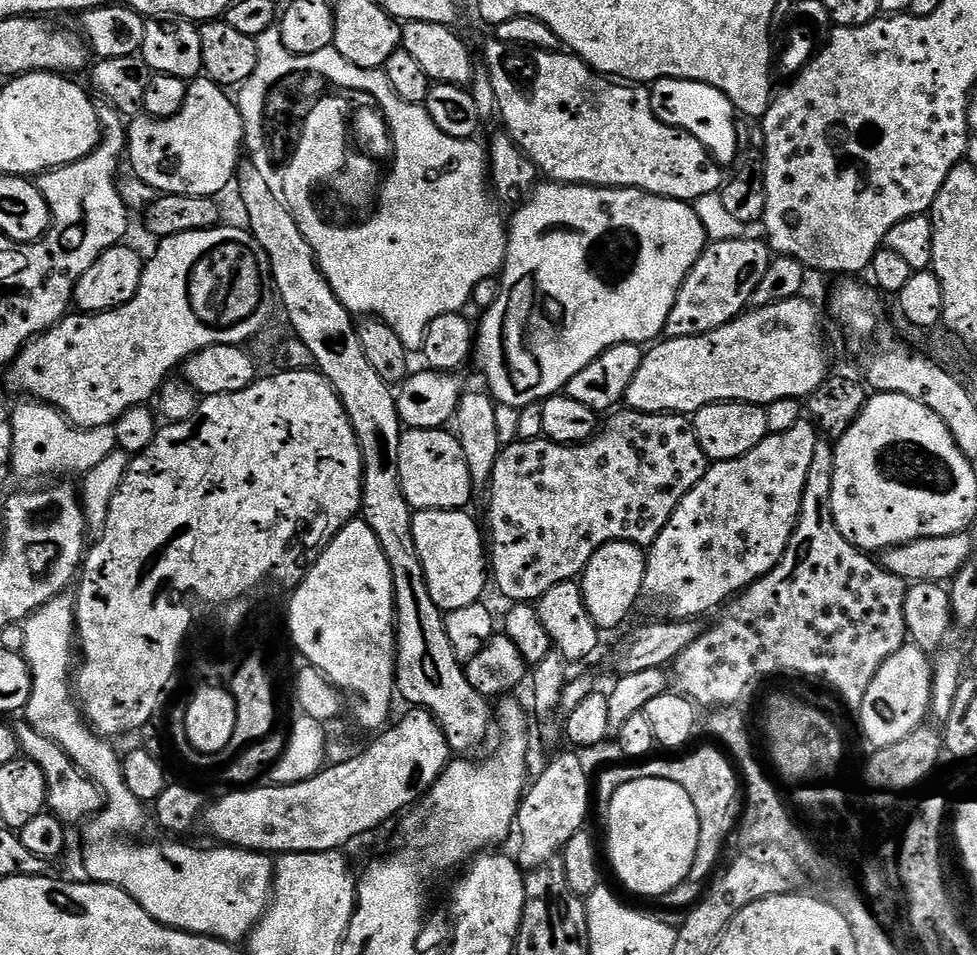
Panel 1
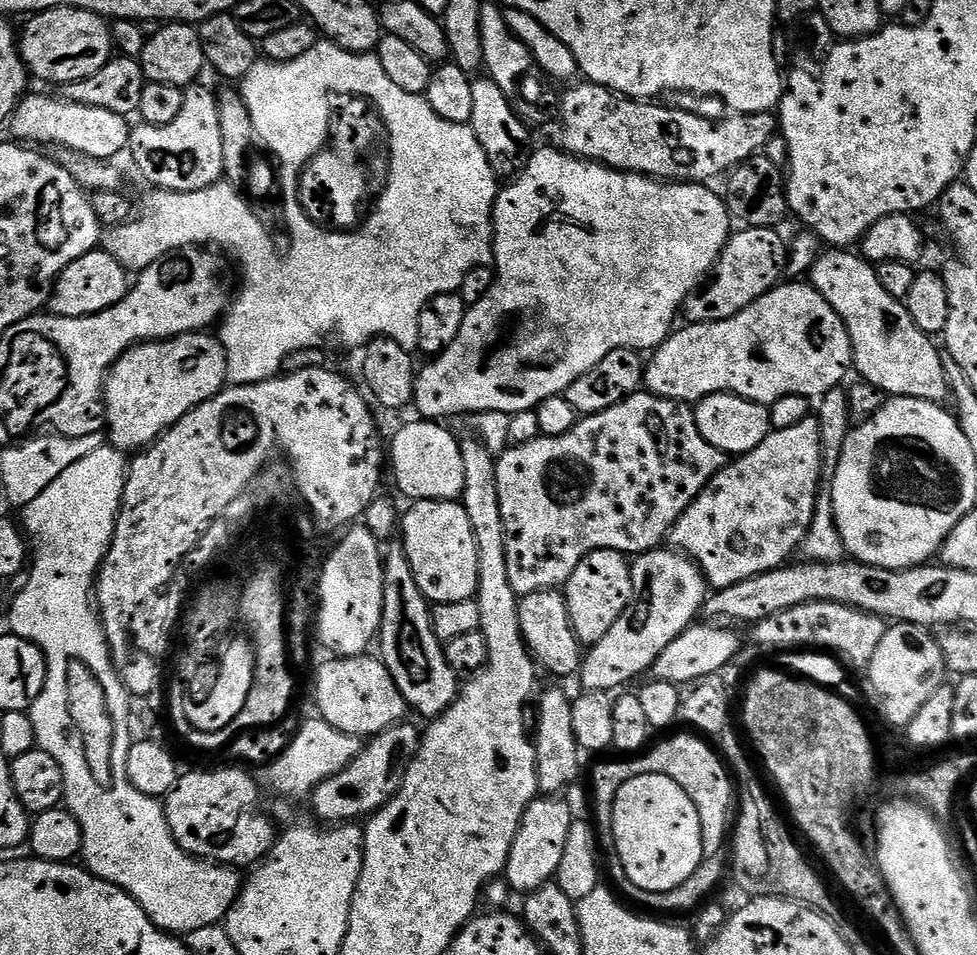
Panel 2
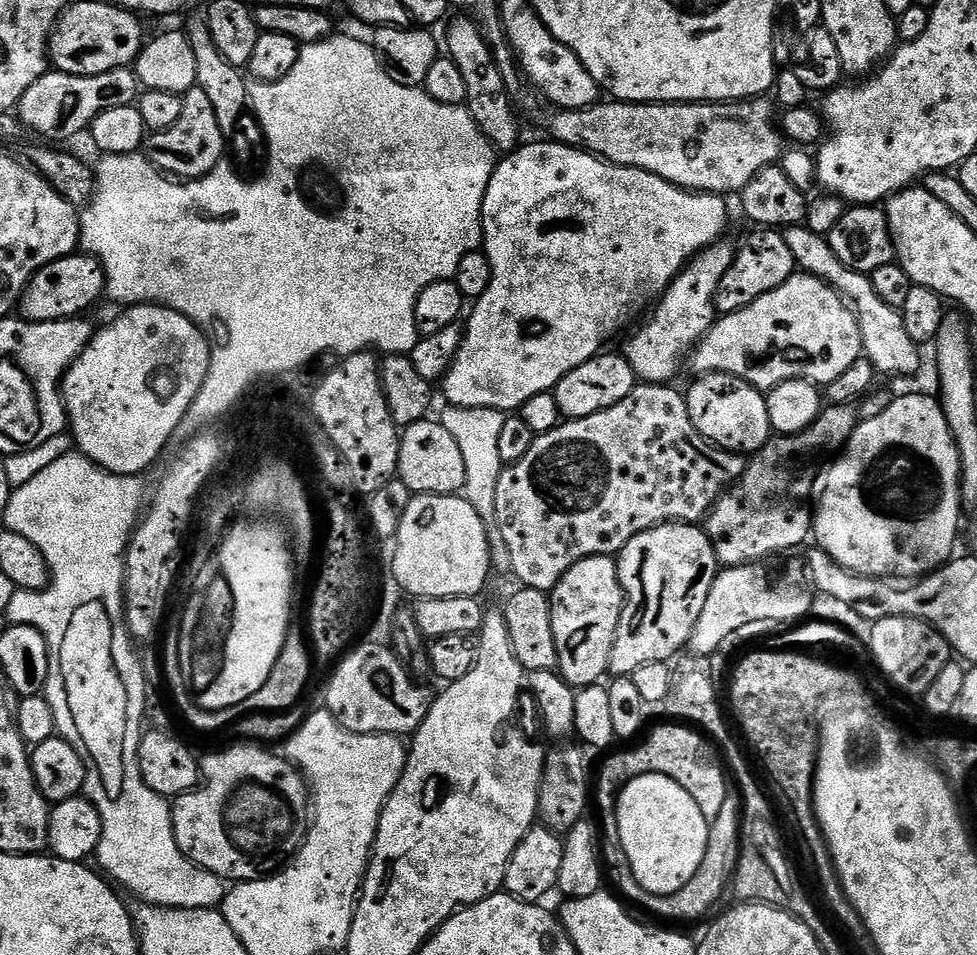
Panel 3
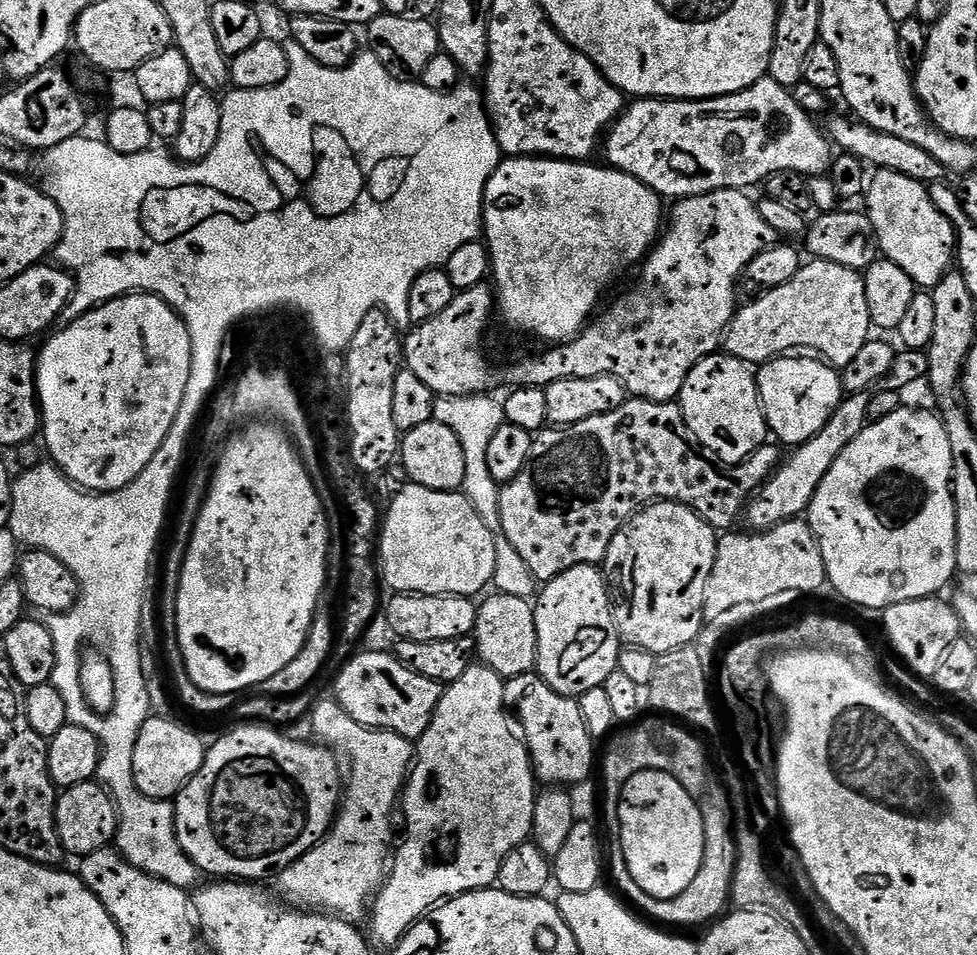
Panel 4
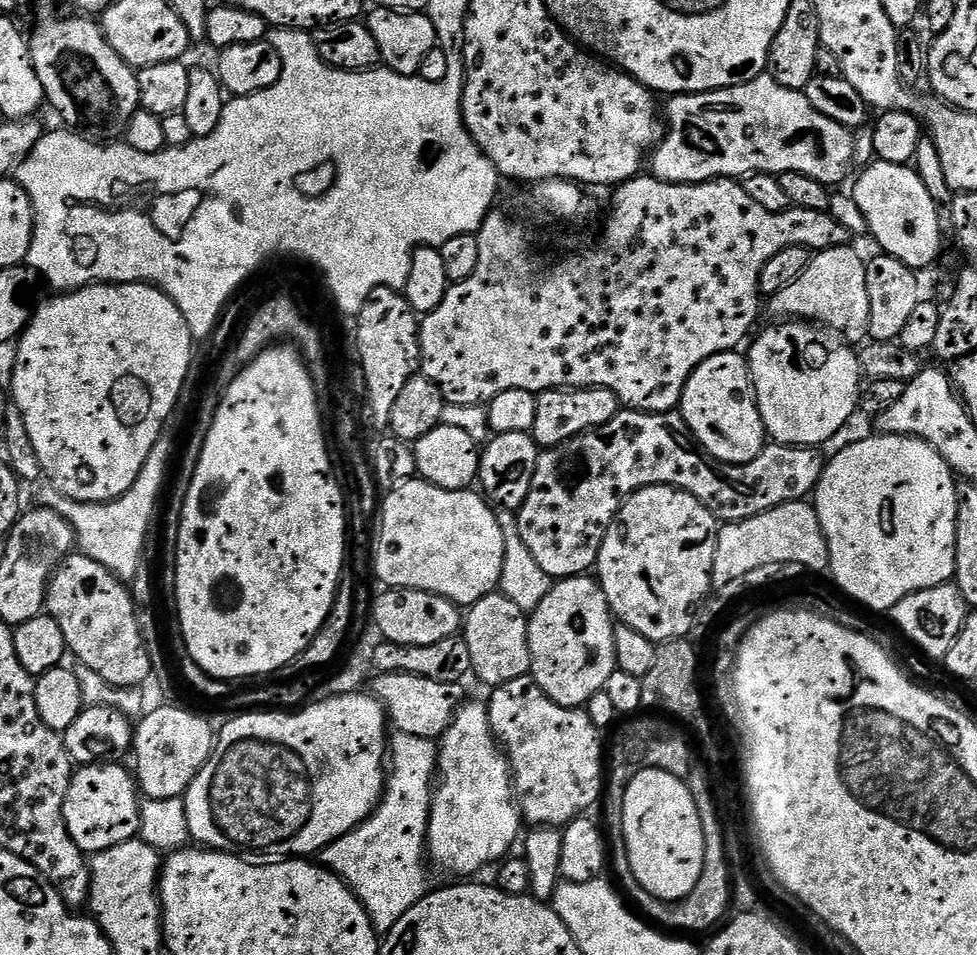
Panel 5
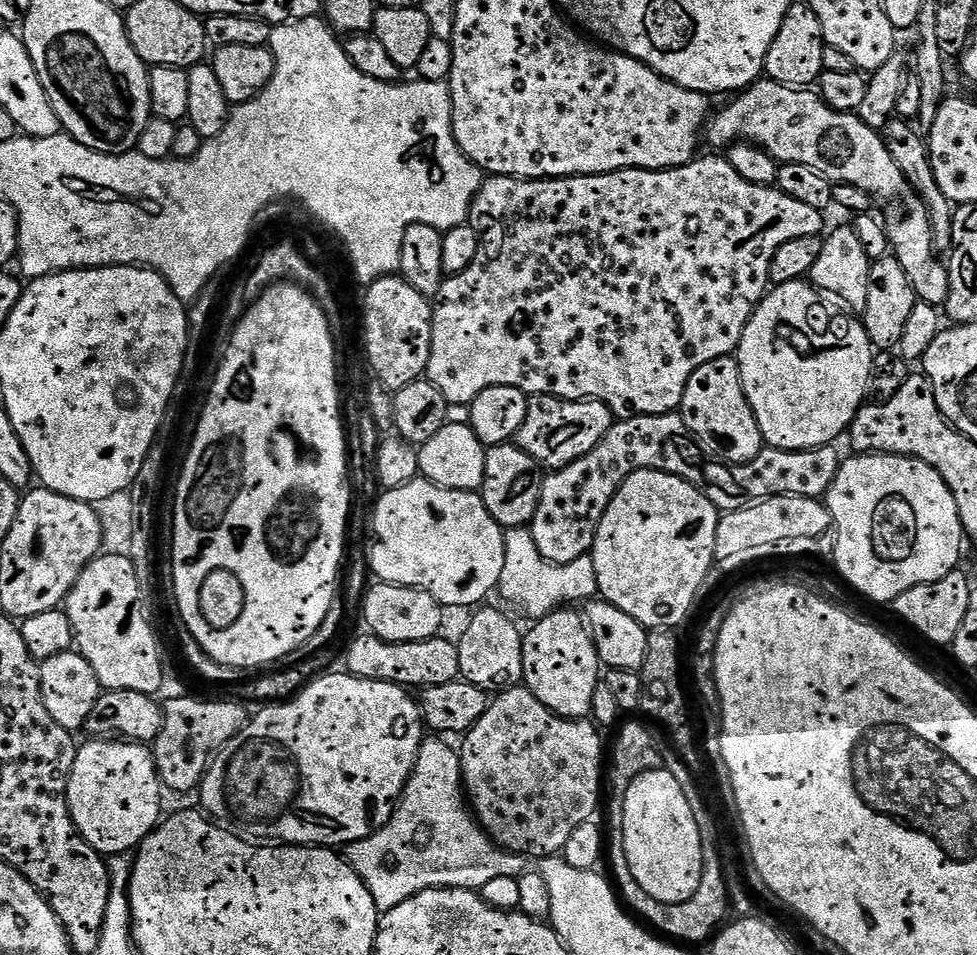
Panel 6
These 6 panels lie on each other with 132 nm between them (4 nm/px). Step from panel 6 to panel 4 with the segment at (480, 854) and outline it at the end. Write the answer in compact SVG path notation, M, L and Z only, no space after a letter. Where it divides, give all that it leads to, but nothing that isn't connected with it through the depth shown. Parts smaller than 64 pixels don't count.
M335 698L317 699L312 706L311 720L311 735L319 743L331 746L341 753L348 752L349 758L352 759L352 773L349 776L347 773L342 803L324 839L319 840L311 850L302 854L302 858L298 858L279 873L279 895L289 905L299 906L304 910L323 910L325 913L339 916L341 920L360 922L364 915L364 919L369 915L370 898L380 891L390 868L390 849L393 847L392 811L395 808L397 811L398 801L414 763L414 744L402 734L394 734L381 728L362 727L358 722L354 722L354 718L350 718L350 714L346 714L346 710L340 708L340 703Z

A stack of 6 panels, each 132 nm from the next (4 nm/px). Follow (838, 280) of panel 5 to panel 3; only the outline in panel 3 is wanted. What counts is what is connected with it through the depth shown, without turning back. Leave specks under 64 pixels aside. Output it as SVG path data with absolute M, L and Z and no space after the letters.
M797 274L788 279L778 290L762 294L737 312L721 315L712 329L700 339L690 353L690 368L696 374L721 372L734 378L742 378L758 389L771 390L782 382L809 380L811 384L826 386L846 374L854 362L861 359L864 343L860 337L860 327L856 313L846 303L840 293L834 291L825 280L807 274Z

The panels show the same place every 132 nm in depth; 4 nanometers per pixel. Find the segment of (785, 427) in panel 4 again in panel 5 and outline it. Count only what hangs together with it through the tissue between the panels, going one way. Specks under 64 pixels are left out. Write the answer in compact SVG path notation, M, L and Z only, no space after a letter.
M784 323L788 324L766 329L756 341L751 341L752 349L746 352L764 431L777 444L824 446L847 426L852 415L857 415L862 391L860 357L847 343L823 344L811 323Z

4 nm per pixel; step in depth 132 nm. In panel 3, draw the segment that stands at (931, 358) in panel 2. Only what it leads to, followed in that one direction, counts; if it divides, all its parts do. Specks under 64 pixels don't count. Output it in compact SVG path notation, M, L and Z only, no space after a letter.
M807 226L783 229L782 235L786 246L790 246L790 254L794 254L797 269L801 273L825 280L856 313L860 337L864 343L863 355L876 367L877 373L884 375L885 372L891 378L915 376L921 367L920 345L906 332L903 315L897 309L886 306L882 298L878 298L878 290L874 290L871 275L850 270L850 266L838 262L838 254L830 250L827 239Z

